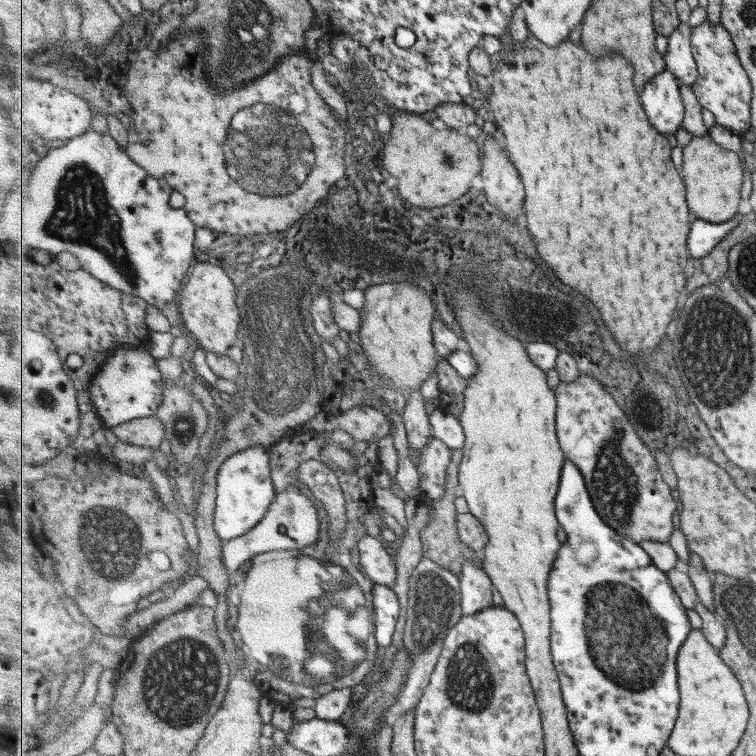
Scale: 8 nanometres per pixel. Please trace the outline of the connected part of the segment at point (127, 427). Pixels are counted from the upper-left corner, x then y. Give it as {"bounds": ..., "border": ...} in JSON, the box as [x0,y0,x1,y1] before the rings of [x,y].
{"bounds":[112,416,166,447],"border":[[[157,416],[137,418],[112,429],[121,442],[131,443],[142,447],[161,446],[166,438],[165,423]]]}

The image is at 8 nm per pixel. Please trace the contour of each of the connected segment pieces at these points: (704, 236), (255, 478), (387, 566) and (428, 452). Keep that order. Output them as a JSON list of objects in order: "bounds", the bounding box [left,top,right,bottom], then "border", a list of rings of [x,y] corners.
[{"bounds":[690,213,743,258],"border":[[[737,213],[729,222],[722,222],[715,224],[707,222],[702,218],[694,218],[692,227],[690,228],[691,242],[691,257],[692,258],[705,258],[713,252],[713,248],[717,244],[721,244],[721,240],[739,226],[739,222],[743,220],[743,216]]]},{"bounds":[215,444,276,541],"border":[[[257,444],[243,451],[236,449],[221,466],[217,480],[215,530],[224,541],[243,537],[261,523],[269,507],[275,502],[276,494],[271,480],[271,456],[268,445]]]},{"bounds":[358,535,397,586],"border":[[[367,535],[358,542],[360,561],[364,571],[375,584],[393,586],[397,582],[397,566],[393,560],[393,547],[388,541]]]},{"bounds":[420,436,453,500],"border":[[[435,436],[421,450],[420,490],[431,500],[443,500],[447,496],[447,476],[453,462],[452,448]]]}]

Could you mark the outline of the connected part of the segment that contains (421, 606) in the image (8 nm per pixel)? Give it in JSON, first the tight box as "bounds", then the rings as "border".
{"bounds":[391,556,464,719],"border":[[[422,556],[409,578],[408,604],[403,642],[412,656],[410,674],[404,682],[398,702],[391,708],[393,719],[419,704],[439,662],[447,631],[464,615],[459,576],[438,562]]]}

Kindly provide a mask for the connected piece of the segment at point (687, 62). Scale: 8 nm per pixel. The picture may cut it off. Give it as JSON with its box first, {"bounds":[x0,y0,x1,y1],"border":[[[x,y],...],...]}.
{"bounds":[664,23,700,86],"border":[[[681,23],[679,28],[669,36],[669,51],[664,54],[667,69],[671,69],[680,80],[681,86],[692,84],[700,77],[699,65],[693,56],[691,34],[694,27]]]}

